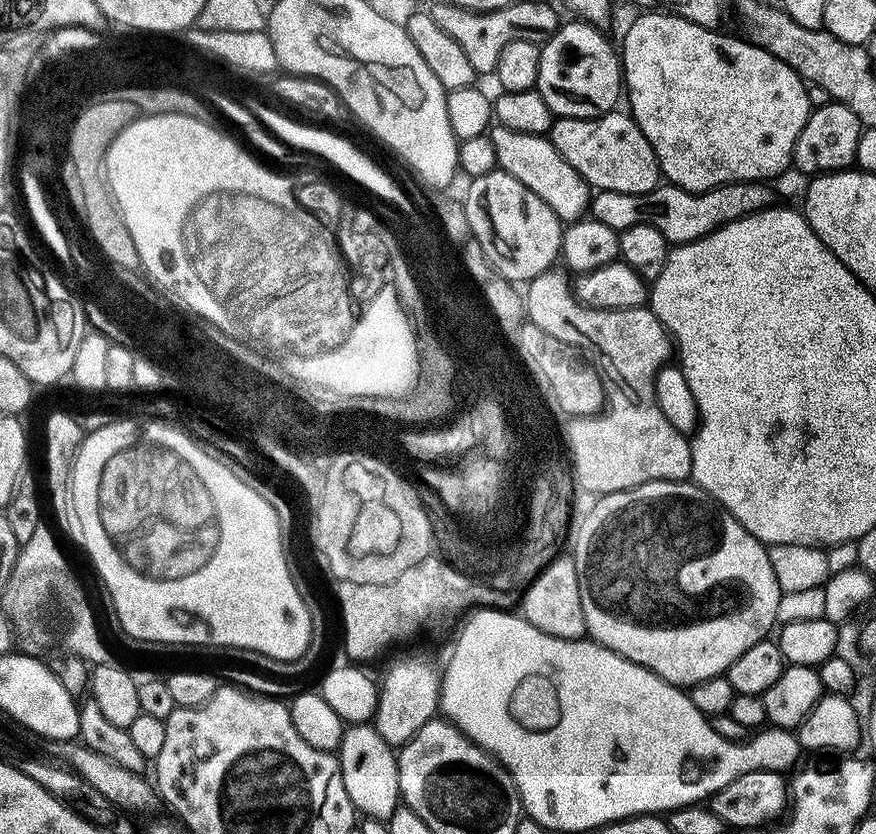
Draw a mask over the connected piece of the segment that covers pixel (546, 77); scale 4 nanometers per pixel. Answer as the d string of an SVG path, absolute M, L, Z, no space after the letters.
M565 23L560 31L543 45L540 54L538 91L546 98L553 117L566 120L597 120L617 111L626 92L621 53L593 24Z

